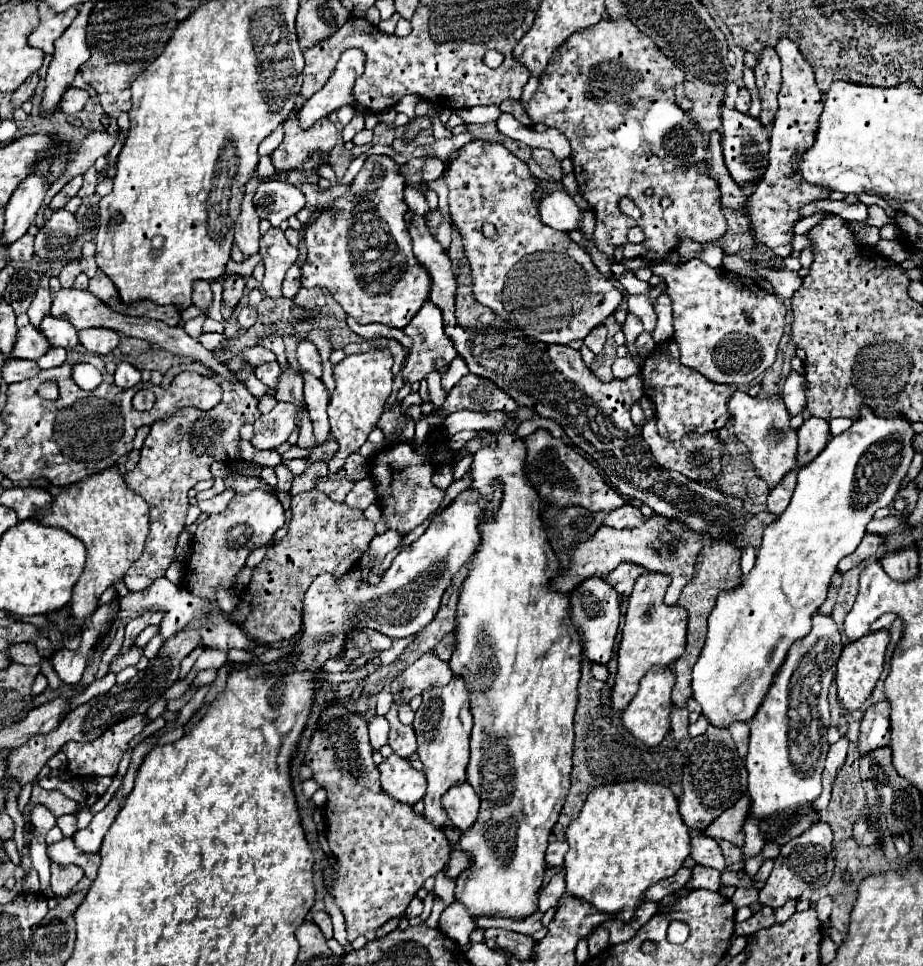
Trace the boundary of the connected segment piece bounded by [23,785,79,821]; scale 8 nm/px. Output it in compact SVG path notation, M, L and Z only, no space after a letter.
M35 785L35 793L31 795L31 801L29 801L29 805L25 807L25 811L23 811L25 821L29 821L29 809L31 809L33 805L37 805L37 803L45 805L55 817L65 815L65 813L75 813L77 807L79 807L75 801L67 799L61 791L47 791L47 789Z

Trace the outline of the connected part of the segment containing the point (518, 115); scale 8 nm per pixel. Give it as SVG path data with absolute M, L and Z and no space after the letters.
M505 99L501 105L501 111L507 111L507 113L511 113L513 117L515 117L521 123L527 123L527 125L531 125L531 119L523 109L520 101L516 101L515 99Z

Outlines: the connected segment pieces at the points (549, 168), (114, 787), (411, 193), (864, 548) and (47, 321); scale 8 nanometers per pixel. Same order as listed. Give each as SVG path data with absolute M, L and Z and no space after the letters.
M533 149L533 157L535 161L541 165L541 169L551 175L555 181L561 181L561 165L559 165L559 159L555 159L555 155L547 149Z
M133 748L127 750L119 763L118 771L113 779L112 784L108 788L105 794L98 800L95 804L90 806L90 811L92 814L96 814L99 811L103 810L104 807L111 801L111 799L115 796L116 792L119 790L122 780L127 772L127 769L131 760L131 753L133 752Z
M415 187L405 189L405 203L407 203L407 207L409 207L413 213L417 213L417 215L429 213L429 203L427 203L423 191L419 191L419 189L415 189Z
M865 533L865 537L863 537L861 543L859 543L859 547L857 547L851 555L847 555L847 557L843 557L843 559L839 561L839 571L845 573L845 571L849 571L851 567L859 565L861 561L869 559L871 555L879 553L879 549L883 547L883 543L885 543L885 537L883 537L883 535Z
M45 315L45 319L41 321L39 329L45 333L45 337L49 339L49 343L53 347L75 347L79 343L79 331L63 317L53 317L53 315Z

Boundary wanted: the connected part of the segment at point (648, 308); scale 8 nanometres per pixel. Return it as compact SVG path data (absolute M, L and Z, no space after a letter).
M629 297L629 311L633 311L645 325L645 329L651 333L655 329L655 313L653 313L653 305L649 305L649 301L645 301L645 297Z

